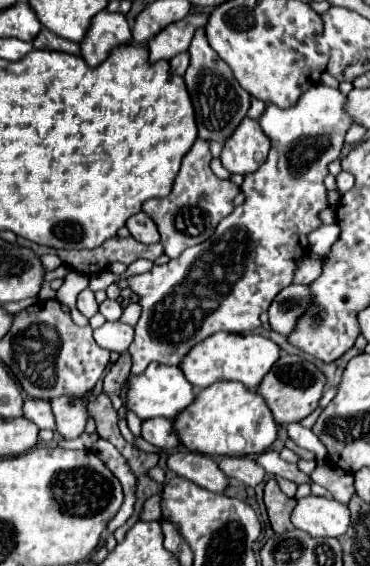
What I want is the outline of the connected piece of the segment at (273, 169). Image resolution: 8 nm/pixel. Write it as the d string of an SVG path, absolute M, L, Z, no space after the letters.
M312 85L312 89L302 93L300 99L288 109L280 109L272 103L266 105L258 123L270 139L270 155L258 171L244 175L244 183L240 185L246 197L244 203L218 223L208 241L190 247L166 265L154 265L148 273L116 281L116 285L126 285L134 291L140 297L138 303L142 307L142 315L136 323L136 335L128 349L132 355L130 375L142 373L152 361L180 365L194 345L218 331L254 331L260 325L260 315L268 311L268 305L276 293L292 283L298 261L308 255L308 235L322 225L320 211L328 207L324 187L328 163L340 157L344 133L352 125L352 121L348 121L348 113L344 113L344 95L326 85Z

